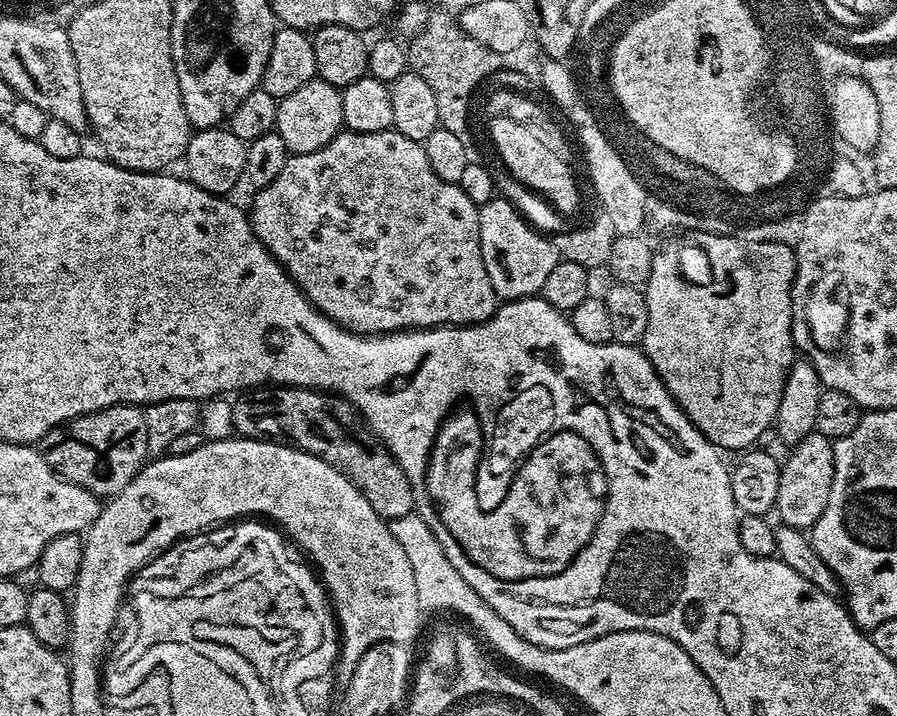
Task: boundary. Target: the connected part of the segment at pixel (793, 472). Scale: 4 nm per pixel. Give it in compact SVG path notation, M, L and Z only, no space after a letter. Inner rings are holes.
M813 434L795 445L792 452L782 464L780 473L780 493L778 494L779 509L792 510L789 523L791 527L801 530L815 529L830 506L830 498L834 490L834 474L836 473L836 459L834 458L834 444L829 437Z

